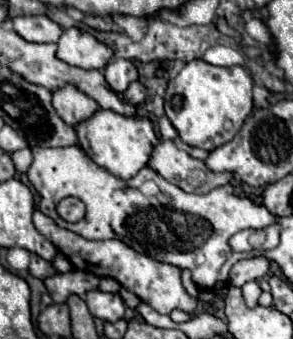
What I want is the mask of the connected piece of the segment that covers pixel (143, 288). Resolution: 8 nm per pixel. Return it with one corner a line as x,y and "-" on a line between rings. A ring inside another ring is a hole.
35,210
35,214
33,214
33,224
49,242
53,242
57,246
57,250
61,250
61,254
77,270
91,272
91,274
95,274
99,278
103,278
103,276
115,278
117,282
121,282
123,288
137,294
141,298
141,302
149,304
159,314
169,314
175,308
179,308
179,310
183,310
187,314
191,314
195,310
197,300
191,298
187,294
187,290
183,288
181,270
177,266
153,260
147,254
139,254
139,252
131,250
125,242
119,242
119,240
87,240
87,238
83,238
83,236
71,232
71,230
59,228
49,216
41,214
39,210

